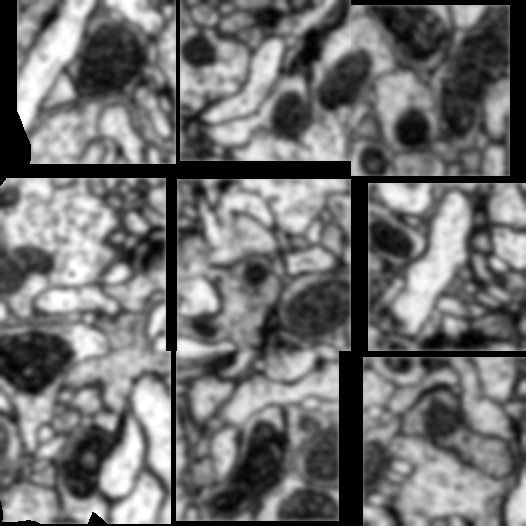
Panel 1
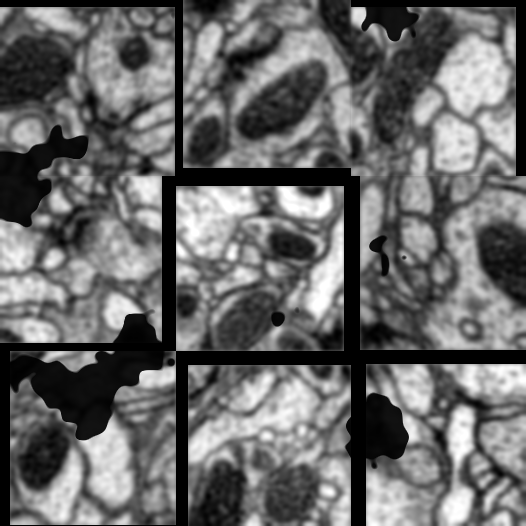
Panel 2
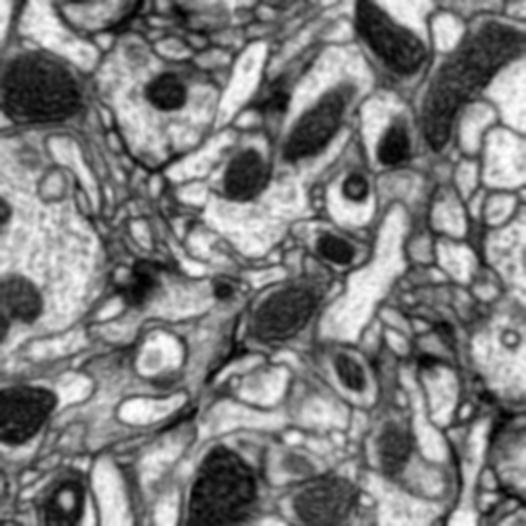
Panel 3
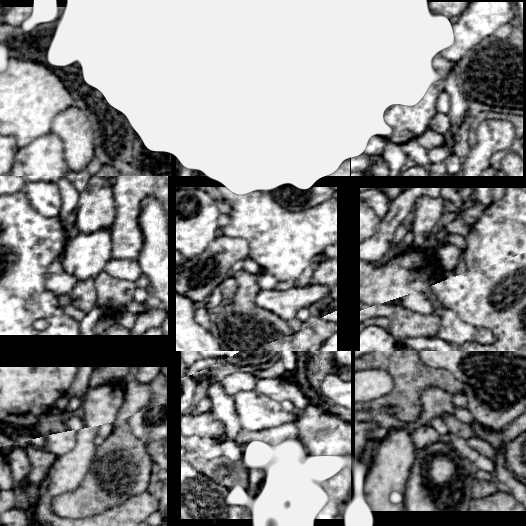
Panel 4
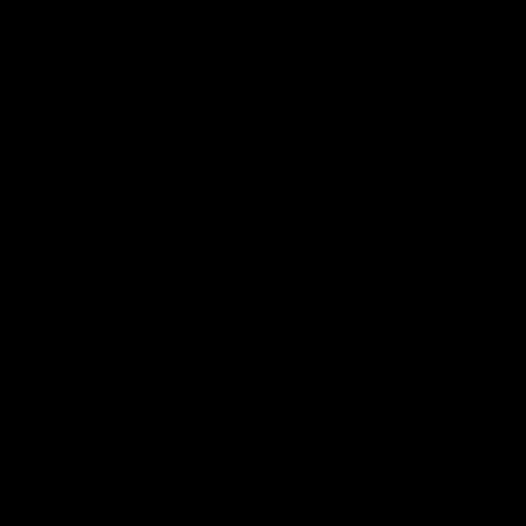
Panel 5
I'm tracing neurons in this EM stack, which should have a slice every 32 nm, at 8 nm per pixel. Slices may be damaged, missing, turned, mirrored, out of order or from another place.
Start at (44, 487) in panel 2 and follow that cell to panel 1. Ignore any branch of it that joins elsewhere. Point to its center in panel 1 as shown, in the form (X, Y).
(112, 462)

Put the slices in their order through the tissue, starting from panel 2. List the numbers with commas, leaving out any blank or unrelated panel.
2, 1, 3, 4

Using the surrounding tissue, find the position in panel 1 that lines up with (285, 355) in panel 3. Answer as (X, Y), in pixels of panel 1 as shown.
(322, 348)

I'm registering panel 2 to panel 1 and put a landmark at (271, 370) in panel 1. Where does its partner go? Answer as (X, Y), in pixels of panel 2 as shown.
(231, 403)

